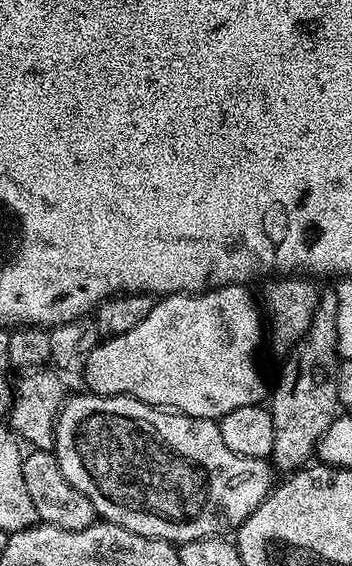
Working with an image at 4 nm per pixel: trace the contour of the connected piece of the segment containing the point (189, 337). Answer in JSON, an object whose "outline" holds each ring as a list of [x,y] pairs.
{"outline":[[[247,285],[217,286],[199,294],[170,294],[161,297],[152,311],[130,332],[97,341],[82,363],[89,391],[112,398],[122,394],[151,406],[159,406],[192,418],[218,420],[234,408],[259,406],[265,401],[264,378],[256,367],[256,349],[262,338],[262,310]]]}

